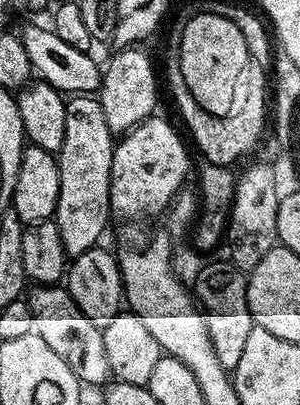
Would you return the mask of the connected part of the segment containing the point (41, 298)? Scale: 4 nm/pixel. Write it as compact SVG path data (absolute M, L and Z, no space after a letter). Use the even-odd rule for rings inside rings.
M35 285L26 294L26 301L33 315L33 328L52 352L64 360L79 383L88 386L101 387L111 377L110 365L104 352L104 342L101 327L90 317L80 312L80 308L72 300L65 287L59 285L43 286Z

